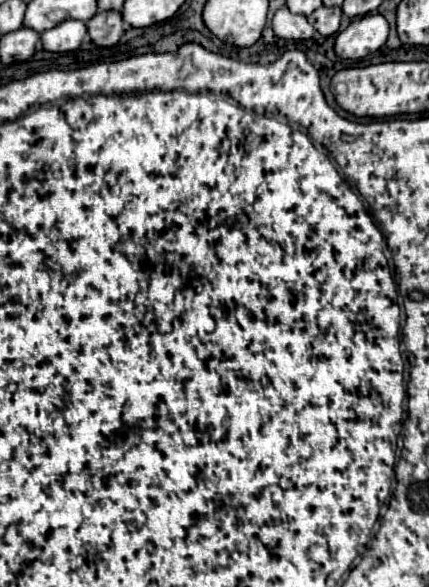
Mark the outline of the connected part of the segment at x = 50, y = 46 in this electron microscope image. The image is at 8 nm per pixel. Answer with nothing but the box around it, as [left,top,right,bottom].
[41,20,87,52]

